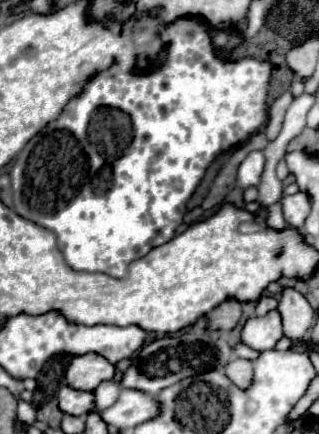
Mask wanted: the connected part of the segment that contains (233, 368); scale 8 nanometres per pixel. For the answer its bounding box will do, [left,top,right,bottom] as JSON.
[225,359,253,389]

